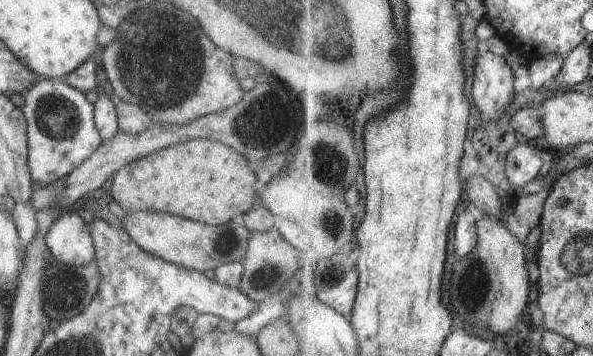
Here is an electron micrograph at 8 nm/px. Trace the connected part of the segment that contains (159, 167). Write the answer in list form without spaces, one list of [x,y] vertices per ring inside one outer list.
[[[188,140],[164,147],[112,174],[110,196],[128,211],[158,211],[209,225],[221,225],[254,204],[255,174],[228,145],[212,140]]]

